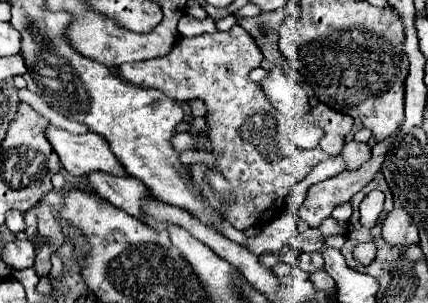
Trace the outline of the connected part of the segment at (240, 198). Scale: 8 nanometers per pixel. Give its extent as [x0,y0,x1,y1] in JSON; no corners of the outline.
[119,25,319,231]

